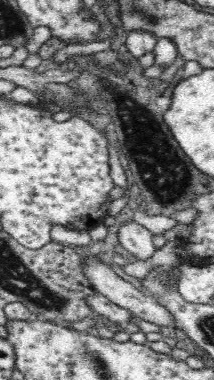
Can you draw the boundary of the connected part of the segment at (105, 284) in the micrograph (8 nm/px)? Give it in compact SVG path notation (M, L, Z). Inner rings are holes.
M95 256L87 257L84 264L84 273L99 294L129 310L138 320L152 322L160 327L177 327L173 315L158 298L133 287L124 275L97 260Z

